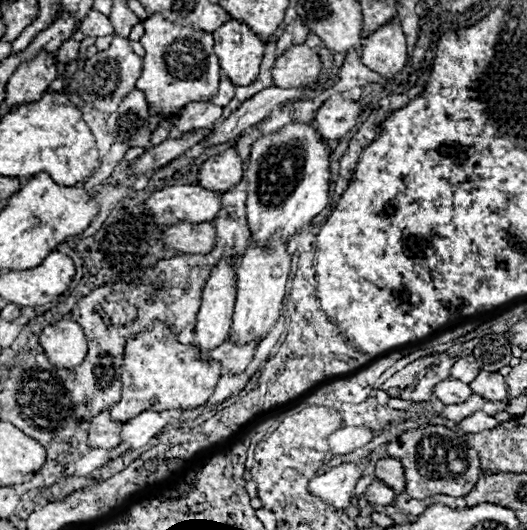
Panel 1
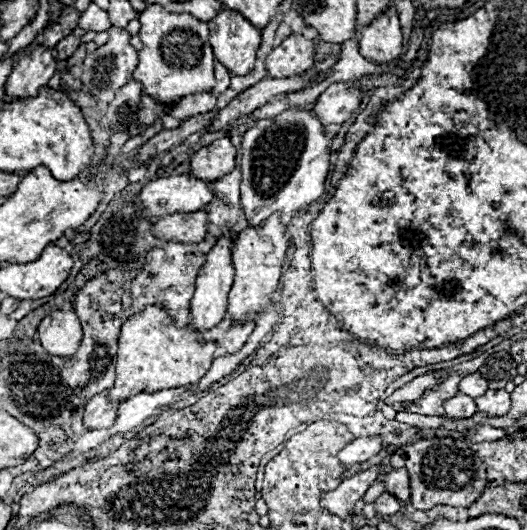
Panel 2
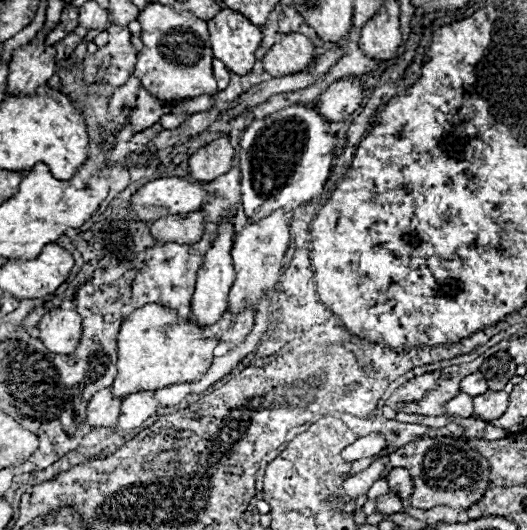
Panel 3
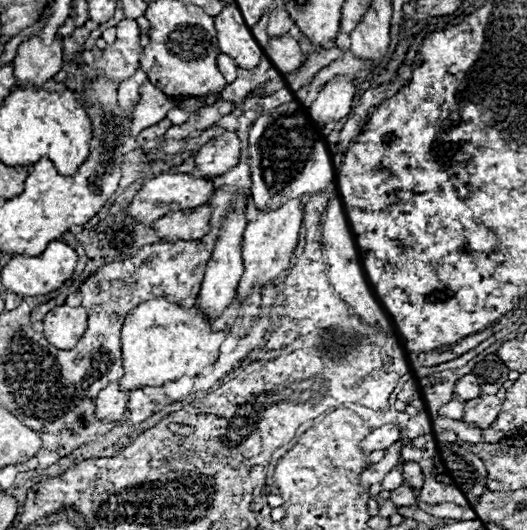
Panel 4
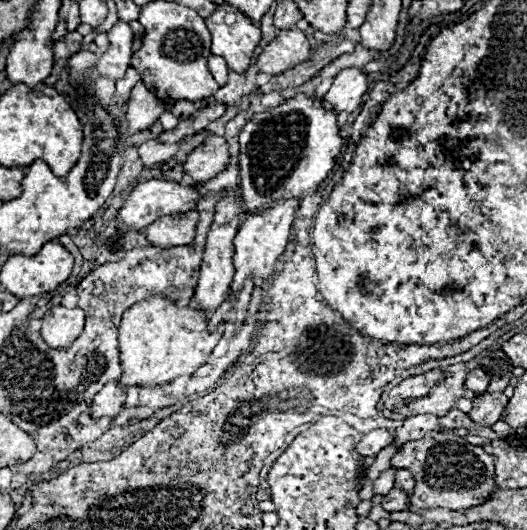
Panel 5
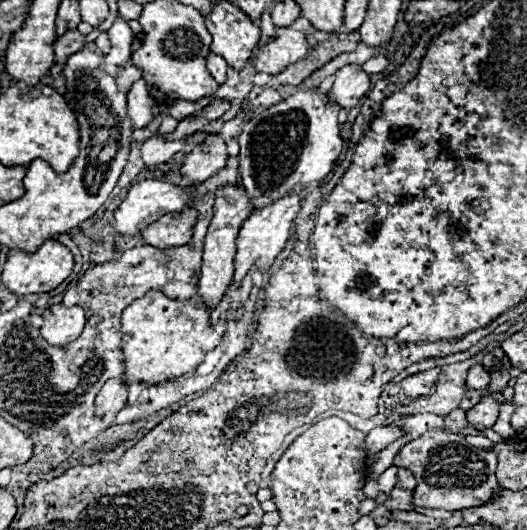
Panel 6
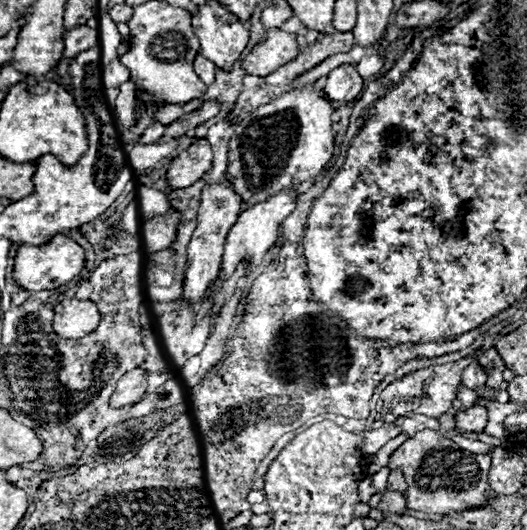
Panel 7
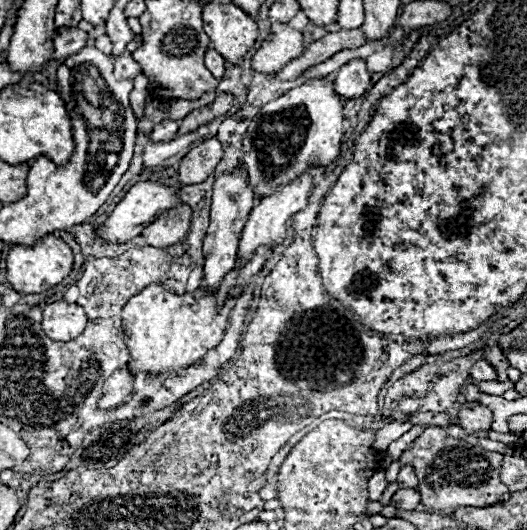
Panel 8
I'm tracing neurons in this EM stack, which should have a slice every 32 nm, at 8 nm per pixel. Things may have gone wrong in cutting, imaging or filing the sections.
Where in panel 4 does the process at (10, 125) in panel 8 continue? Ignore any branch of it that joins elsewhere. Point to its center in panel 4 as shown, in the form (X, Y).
(33, 124)

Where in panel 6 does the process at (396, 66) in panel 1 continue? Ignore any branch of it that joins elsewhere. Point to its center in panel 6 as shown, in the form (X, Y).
(382, 15)

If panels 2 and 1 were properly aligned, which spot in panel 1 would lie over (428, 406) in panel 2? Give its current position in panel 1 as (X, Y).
(422, 392)

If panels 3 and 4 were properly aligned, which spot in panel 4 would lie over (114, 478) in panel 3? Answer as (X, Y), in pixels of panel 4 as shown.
(119, 475)

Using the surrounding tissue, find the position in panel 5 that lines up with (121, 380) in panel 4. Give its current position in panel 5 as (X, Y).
(116, 383)

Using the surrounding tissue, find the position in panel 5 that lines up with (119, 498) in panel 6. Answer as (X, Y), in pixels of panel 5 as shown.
(119, 498)

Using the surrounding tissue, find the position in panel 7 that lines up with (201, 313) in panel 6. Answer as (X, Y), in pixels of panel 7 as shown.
(182, 319)

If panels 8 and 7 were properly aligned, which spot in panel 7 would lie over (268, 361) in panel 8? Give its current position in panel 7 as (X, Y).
(254, 365)

